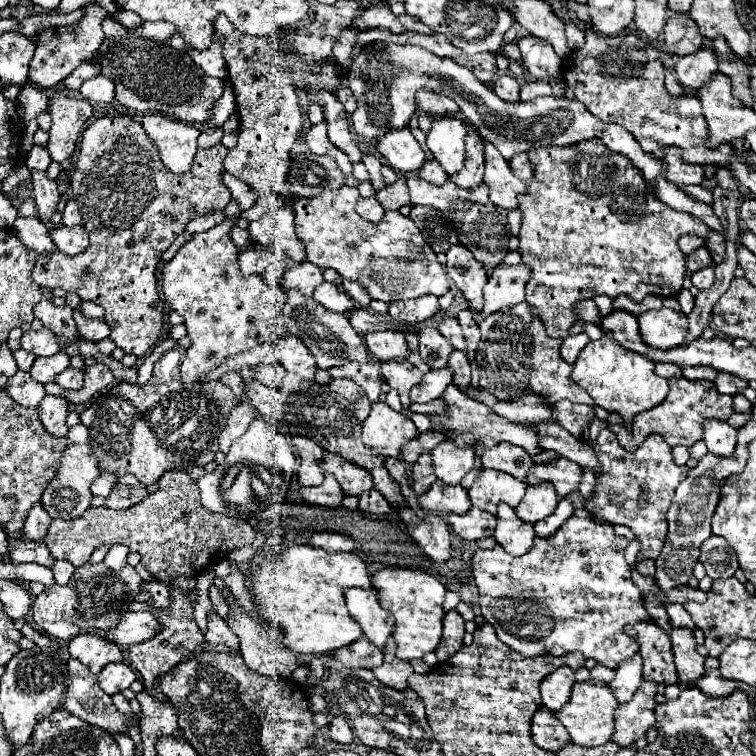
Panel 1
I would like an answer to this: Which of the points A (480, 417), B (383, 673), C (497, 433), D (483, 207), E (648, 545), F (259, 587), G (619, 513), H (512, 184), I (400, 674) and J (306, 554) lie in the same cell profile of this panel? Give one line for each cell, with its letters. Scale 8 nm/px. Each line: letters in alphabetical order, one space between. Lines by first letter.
A C
B I
D
E G
F J
H

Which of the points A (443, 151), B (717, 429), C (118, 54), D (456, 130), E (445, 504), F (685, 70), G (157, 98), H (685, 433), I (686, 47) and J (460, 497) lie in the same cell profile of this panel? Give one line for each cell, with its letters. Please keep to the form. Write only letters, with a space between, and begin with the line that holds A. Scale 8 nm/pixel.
A D
B
C G
E J
F
H
I

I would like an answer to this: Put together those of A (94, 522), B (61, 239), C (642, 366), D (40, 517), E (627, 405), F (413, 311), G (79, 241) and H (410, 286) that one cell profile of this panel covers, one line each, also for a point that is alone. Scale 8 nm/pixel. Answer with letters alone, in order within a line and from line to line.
A
B G
C E
D
F
H

